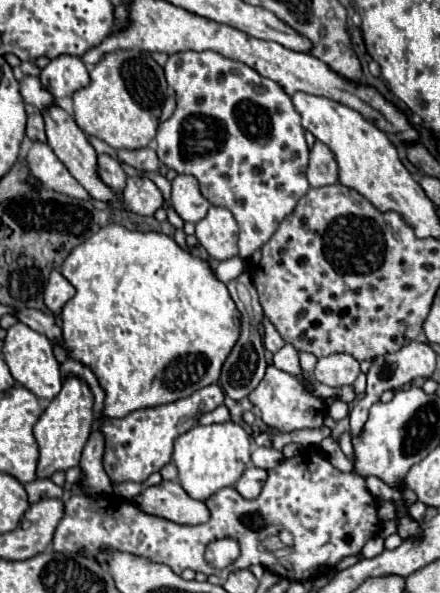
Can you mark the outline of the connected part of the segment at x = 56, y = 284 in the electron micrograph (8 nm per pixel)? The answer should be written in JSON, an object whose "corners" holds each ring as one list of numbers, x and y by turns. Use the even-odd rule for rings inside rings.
{"corners":[[53,270,51,278,49,278,49,284,45,288,47,308,57,316,61,312,61,308,65,306,65,302,73,298,73,294,75,294,75,288,71,286,71,282,59,270]]}

